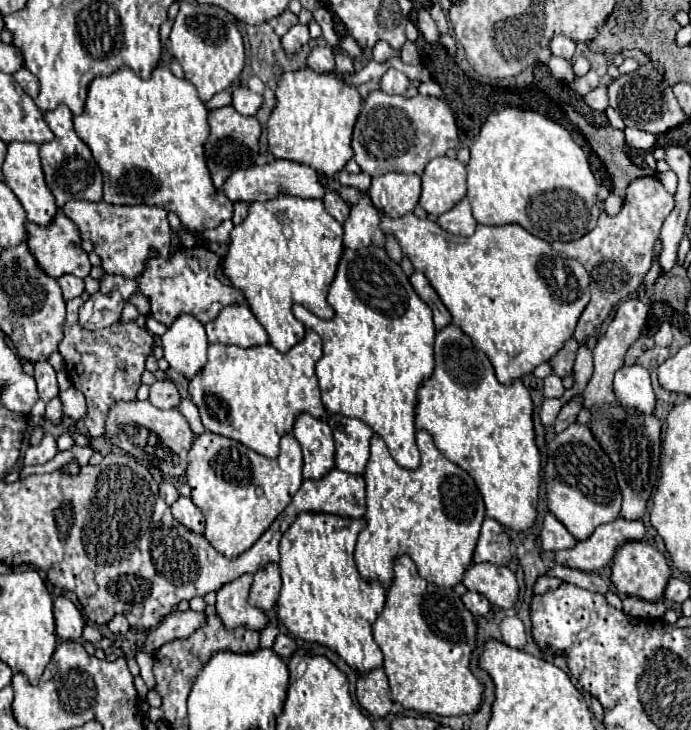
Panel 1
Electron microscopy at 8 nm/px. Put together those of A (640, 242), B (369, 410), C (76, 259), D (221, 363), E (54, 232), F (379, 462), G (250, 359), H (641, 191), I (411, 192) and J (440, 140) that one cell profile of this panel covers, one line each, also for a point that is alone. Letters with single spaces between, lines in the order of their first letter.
A H
B
C E
D G
F
I
J

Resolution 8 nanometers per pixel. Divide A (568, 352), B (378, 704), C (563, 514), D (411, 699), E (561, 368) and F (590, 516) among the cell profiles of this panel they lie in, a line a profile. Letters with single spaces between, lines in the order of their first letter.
A E
B
C F
D

